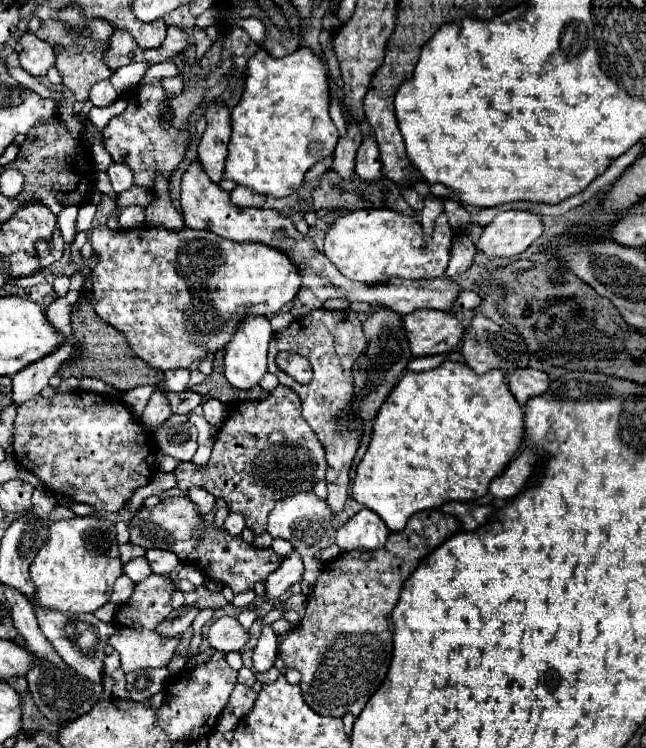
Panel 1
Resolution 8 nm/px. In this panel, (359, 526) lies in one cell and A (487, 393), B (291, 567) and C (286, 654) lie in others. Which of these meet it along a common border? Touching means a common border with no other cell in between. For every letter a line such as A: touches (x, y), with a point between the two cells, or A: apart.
A: touches (379, 516)
B: apart
C: touches (371, 549)

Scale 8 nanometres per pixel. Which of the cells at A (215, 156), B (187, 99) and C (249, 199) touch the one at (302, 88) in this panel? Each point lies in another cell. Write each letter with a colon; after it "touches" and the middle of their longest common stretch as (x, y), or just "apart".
A: touches (228, 144)
B: apart
C: touches (252, 190)

